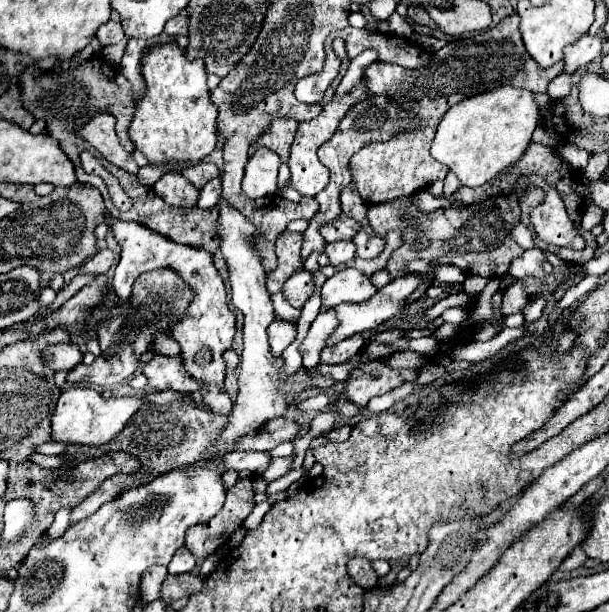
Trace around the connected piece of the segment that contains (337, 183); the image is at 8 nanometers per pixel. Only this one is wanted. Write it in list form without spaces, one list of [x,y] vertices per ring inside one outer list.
[[[369,97],[369,99],[365,99],[363,103],[355,105],[355,107],[349,111],[349,115],[341,121],[341,125],[339,125],[339,129],[335,131],[335,135],[333,135],[327,143],[323,143],[323,145],[319,147],[319,159],[321,159],[321,163],[331,171],[331,181],[329,181],[329,185],[315,197],[315,199],[319,201],[321,209],[319,209],[319,213],[309,221],[309,227],[307,227],[307,231],[303,233],[303,235],[305,235],[303,249],[301,249],[301,259],[303,259],[303,263],[307,261],[307,257],[309,257],[311,253],[323,253],[323,249],[325,249],[325,245],[327,245],[325,239],[321,237],[319,229],[321,229],[327,221],[333,221],[333,219],[341,213],[339,195],[341,195],[341,191],[351,183],[351,175],[347,173],[347,163],[349,163],[349,159],[353,157],[353,153],[357,153],[361,147],[369,145],[371,141],[389,141],[389,139],[391,139],[393,135],[397,135],[399,131],[409,129],[411,125],[417,125],[417,123],[419,123],[419,119],[413,117],[411,113],[403,111],[395,101],[391,101],[391,99],[387,99],[387,97]]]

